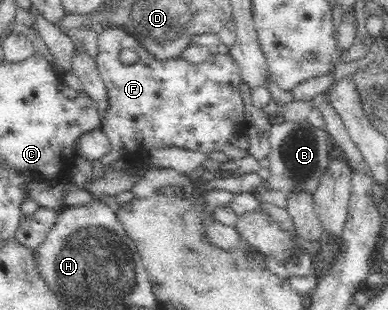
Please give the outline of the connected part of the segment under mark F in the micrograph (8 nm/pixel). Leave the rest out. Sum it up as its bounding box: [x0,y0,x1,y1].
[95,20,249,168]

